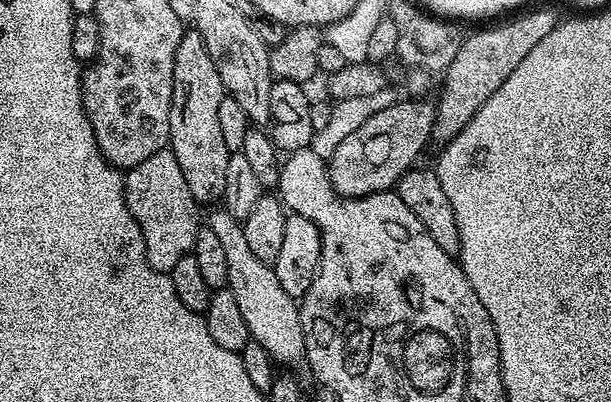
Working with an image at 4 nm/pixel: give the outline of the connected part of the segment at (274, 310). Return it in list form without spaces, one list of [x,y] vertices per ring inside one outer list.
[[[216,209],[210,215],[207,227],[224,247],[225,259],[228,260],[227,288],[235,298],[241,315],[244,316],[252,340],[260,343],[276,364],[301,365],[306,360],[306,353],[296,298],[282,290],[274,268],[268,262],[257,259],[257,255],[250,250],[242,222],[229,215],[226,209]]]

